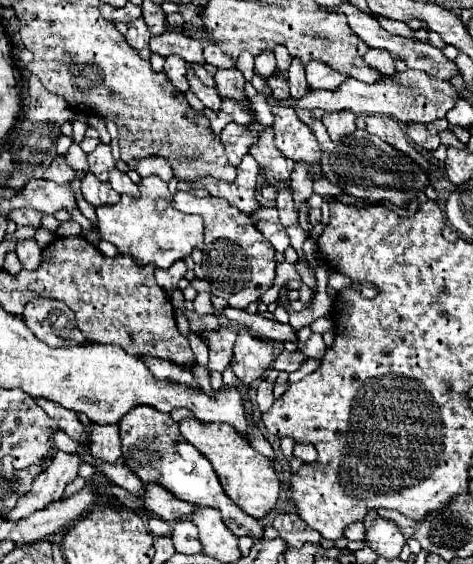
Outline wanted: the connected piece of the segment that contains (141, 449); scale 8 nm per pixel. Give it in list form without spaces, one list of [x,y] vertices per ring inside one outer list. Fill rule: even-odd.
[[[142,405],[126,413],[126,417],[122,417],[118,427],[120,427],[120,439],[122,439],[124,465],[132,473],[136,473],[144,483],[158,483],[166,487],[170,493],[174,493],[178,499],[190,501],[198,507],[218,509],[222,513],[224,523],[238,537],[254,535],[262,539],[264,525],[258,519],[242,513],[242,509],[224,493],[210,461],[206,461],[206,457],[198,453],[194,445],[184,441],[184,437],[178,431],[178,423],[170,417],[170,413],[160,413],[154,407]]]

